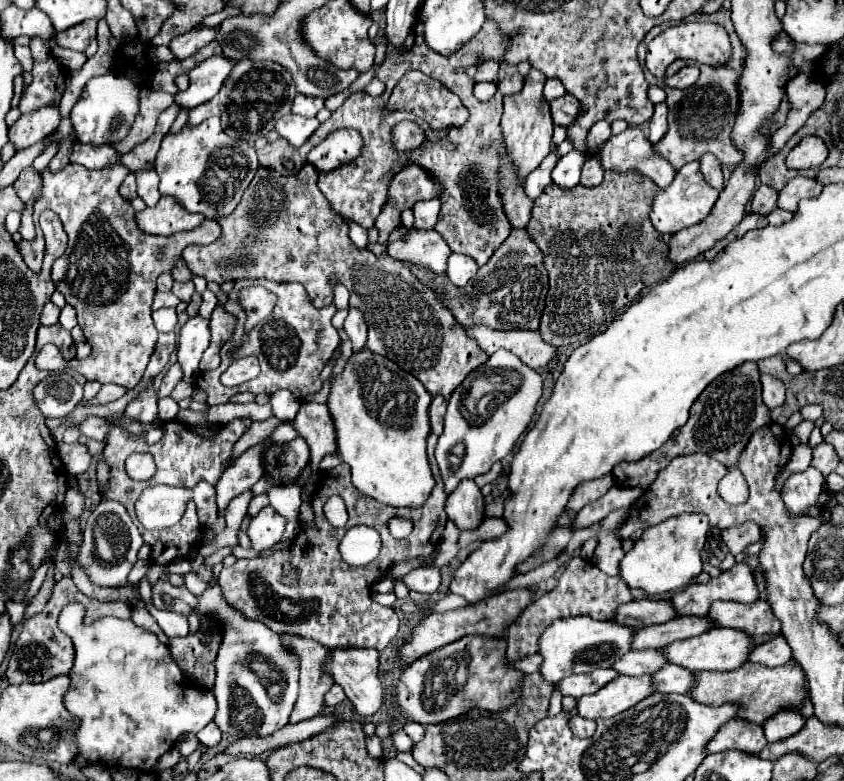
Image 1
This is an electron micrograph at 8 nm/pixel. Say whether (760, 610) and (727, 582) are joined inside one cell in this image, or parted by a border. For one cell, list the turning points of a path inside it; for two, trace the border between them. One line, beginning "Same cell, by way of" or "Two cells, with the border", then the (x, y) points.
Two cells, with the border (709, 615), (711, 607), (715, 603), (717, 603), (717, 601), (734, 601), (750, 603), (755, 602), (759, 599)

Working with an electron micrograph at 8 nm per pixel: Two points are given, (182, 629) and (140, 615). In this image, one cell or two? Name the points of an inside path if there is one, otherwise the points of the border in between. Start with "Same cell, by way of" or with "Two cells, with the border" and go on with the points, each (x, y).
Two cells, with the border (145, 603), (148, 612), (150, 612), (154, 620), (158, 622), (158, 626), (170, 639)

